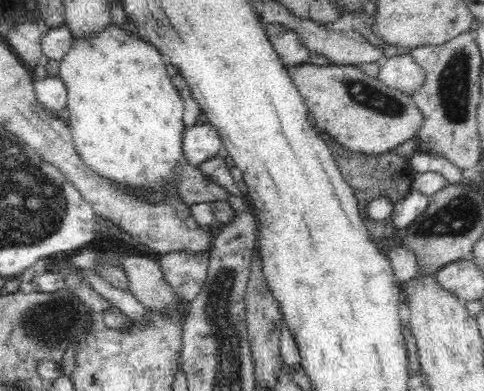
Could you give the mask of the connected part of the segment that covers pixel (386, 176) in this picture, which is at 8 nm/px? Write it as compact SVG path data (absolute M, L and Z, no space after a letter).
M326 132L320 133L321 138L329 145L337 166L342 172L348 185L354 190L357 203L360 203L360 211L364 211L364 193L366 199L384 197L390 199L392 206L410 192L412 175L415 171L411 169L409 159L399 154L396 150L390 150L381 154L364 152L352 152L346 149L340 142L334 141Z

